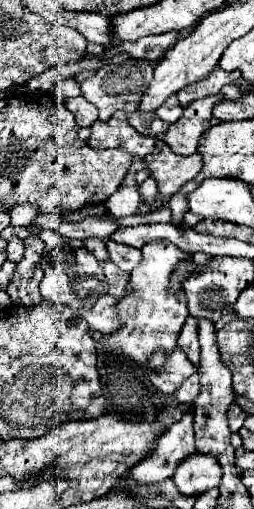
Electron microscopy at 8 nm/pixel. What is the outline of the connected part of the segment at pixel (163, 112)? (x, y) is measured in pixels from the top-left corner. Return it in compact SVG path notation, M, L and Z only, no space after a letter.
M171 95L171 99L167 99L167 103L163 103L157 111L157 117L165 123L175 123L181 115L183 115L183 109L179 107L179 101L175 95Z

